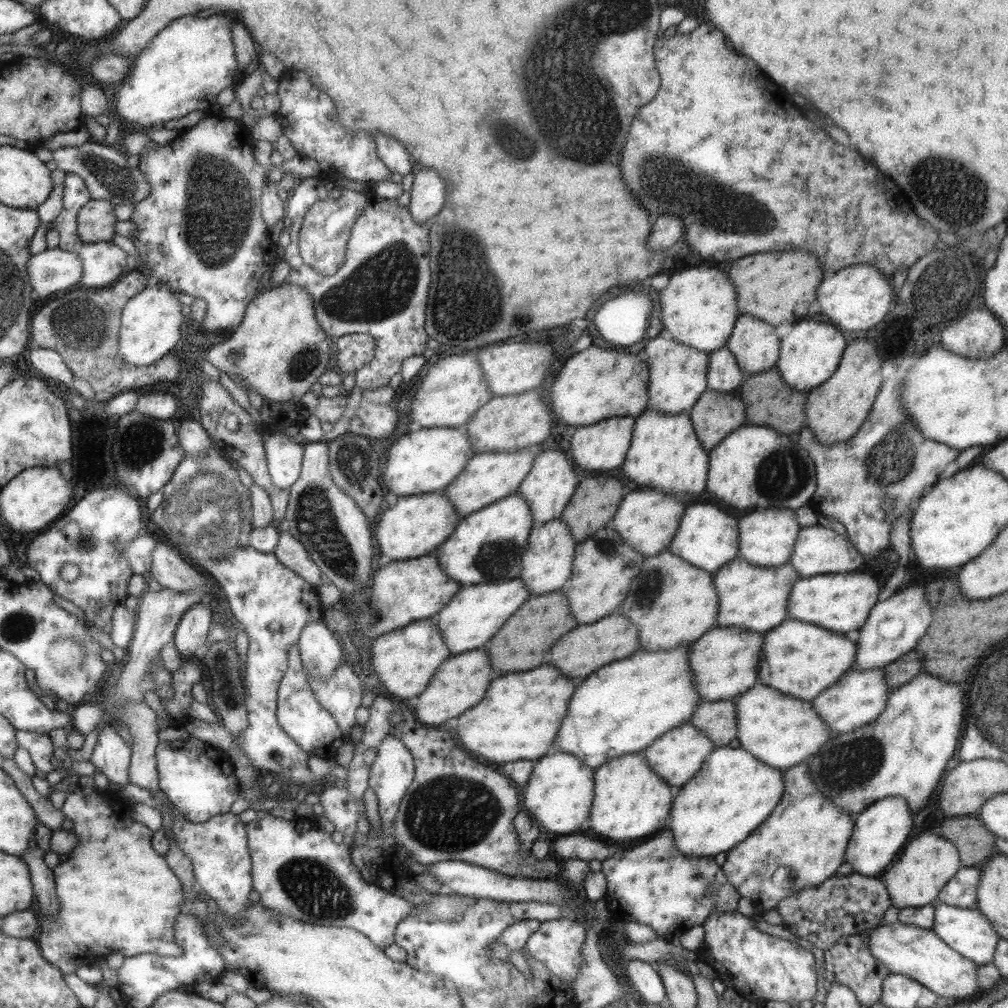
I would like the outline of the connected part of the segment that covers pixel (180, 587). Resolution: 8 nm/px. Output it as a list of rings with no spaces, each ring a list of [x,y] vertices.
[[[158,542],[152,554],[151,570],[147,576],[156,578],[162,588],[176,592],[194,591],[198,588],[208,590],[204,576],[196,572],[196,568],[192,568],[190,562],[166,542]]]

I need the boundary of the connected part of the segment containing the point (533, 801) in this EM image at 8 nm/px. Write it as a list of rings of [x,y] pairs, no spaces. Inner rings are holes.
[[[551,751],[552,756],[536,761],[528,784],[521,790],[522,808],[528,810],[536,822],[556,834],[572,834],[588,820],[594,802],[594,769],[584,765],[574,754]]]

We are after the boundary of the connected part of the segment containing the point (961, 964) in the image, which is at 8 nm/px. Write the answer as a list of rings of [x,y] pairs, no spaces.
[[[900,921],[880,924],[868,930],[864,942],[874,958],[878,958],[883,966],[889,968],[890,973],[905,975],[937,996],[970,1001],[982,994],[977,980],[979,966],[964,958],[958,951],[952,950],[932,929],[903,925]]]

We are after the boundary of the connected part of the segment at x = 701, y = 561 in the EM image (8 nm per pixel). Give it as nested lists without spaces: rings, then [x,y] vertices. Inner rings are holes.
[[[692,504],[685,509],[678,532],[667,551],[682,557],[688,564],[715,574],[725,564],[739,557],[739,520],[712,504]]]

